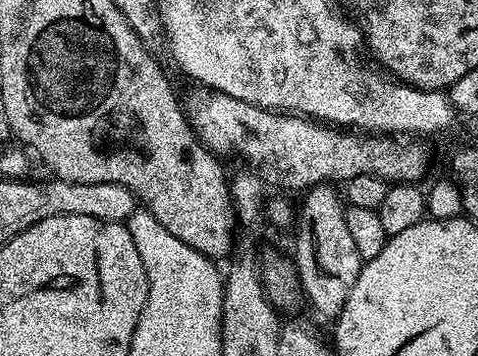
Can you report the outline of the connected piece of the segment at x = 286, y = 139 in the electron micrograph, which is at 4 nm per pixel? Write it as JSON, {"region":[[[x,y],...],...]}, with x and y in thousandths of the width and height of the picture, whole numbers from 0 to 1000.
{"region":[[[408,236],[406,250],[397,250],[389,261],[389,284],[385,278],[385,315],[397,331],[397,354],[412,374],[416,396],[431,410],[433,419],[450,433],[464,430],[500,430],[510,449],[517,452],[521,472],[538,483],[559,522],[575,520],[582,537],[598,537],[590,531],[623,531],[621,537],[638,537],[653,520],[669,520],[676,514],[720,514],[736,492],[787,492],[801,497],[810,514],[874,514],[881,497],[889,492],[891,472],[900,463],[900,430],[874,396],[849,396],[858,390],[835,390],[824,379],[768,379],[755,368],[741,371],[713,357],[701,357],[686,348],[667,346],[646,329],[617,323],[611,317],[584,317],[569,306],[548,306],[540,295],[519,289],[510,278],[485,278],[485,267],[469,267],[458,250],[433,250],[429,239]]]}

